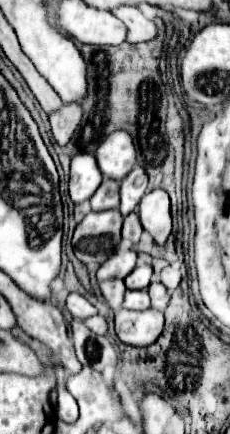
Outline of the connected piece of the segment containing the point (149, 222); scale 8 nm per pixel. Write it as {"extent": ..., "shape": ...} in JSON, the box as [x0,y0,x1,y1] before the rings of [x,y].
{"extent":[139,189,171,245],"shape":[[[165,189],[149,191],[139,203],[139,217],[143,229],[155,239],[157,245],[163,245],[171,235],[171,203]]]}

